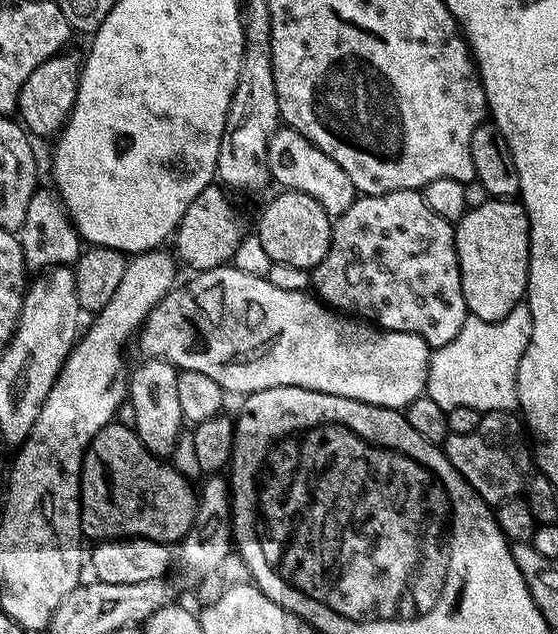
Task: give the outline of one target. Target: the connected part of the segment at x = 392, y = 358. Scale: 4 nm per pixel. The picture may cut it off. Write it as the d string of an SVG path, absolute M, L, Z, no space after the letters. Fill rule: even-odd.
M234 264L218 266L212 270L200 270L194 275L192 282L176 285L168 294L151 309L149 316L139 327L137 343L139 342L140 355L148 358L160 358L169 364L173 364L179 370L192 370L201 372L201 376L209 376L209 380L217 380L217 384L224 392L231 390L238 396L246 396L264 390L265 388L277 388L278 386L296 386L297 388L309 388L317 392L325 392L333 396L345 396L349 400L357 400L374 406L384 406L390 410L402 411L413 400L424 397L427 388L427 369L431 363L432 347L428 346L421 336L409 332L397 332L385 330L374 324L368 324L362 320L356 320L342 312L336 312L330 306L324 304L318 297L301 290L286 290L277 288L265 276L258 278L249 272L241 272Z

